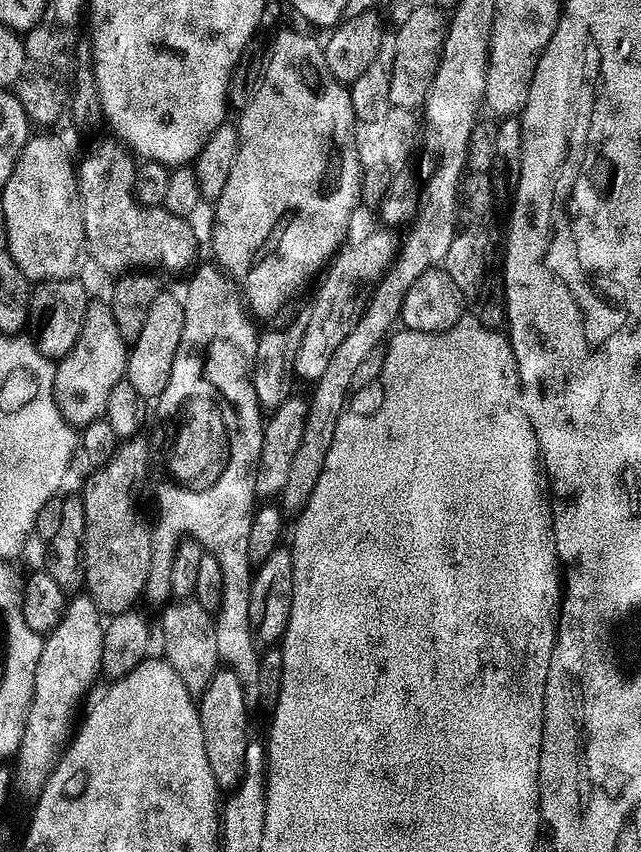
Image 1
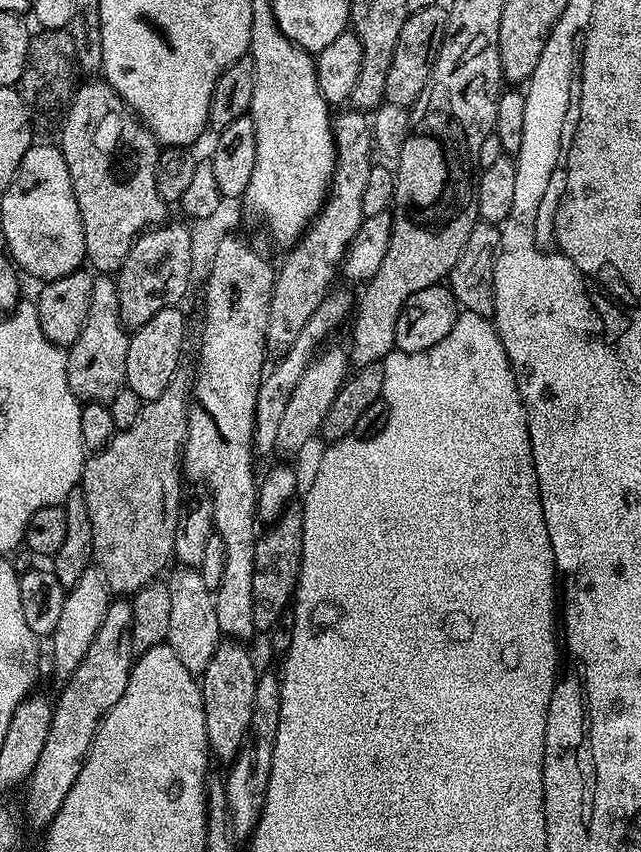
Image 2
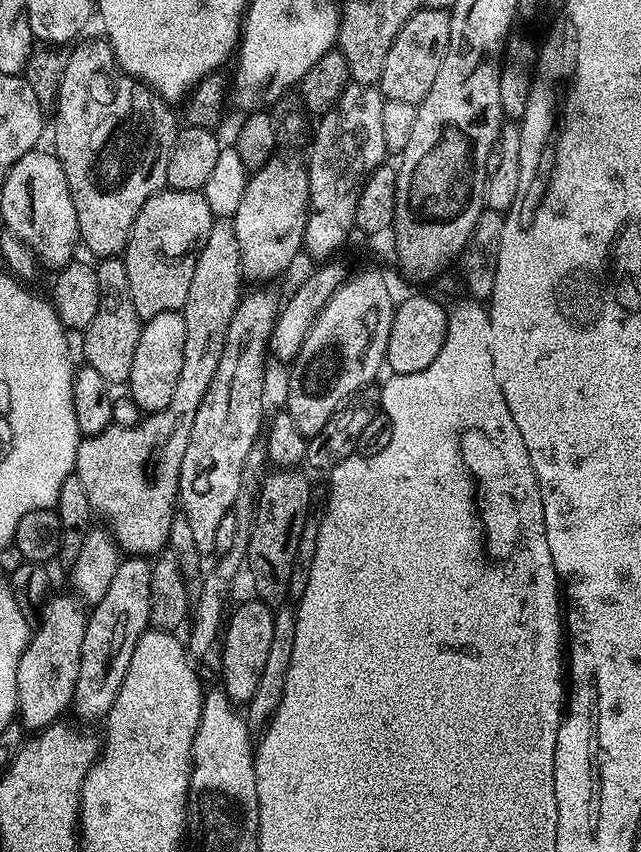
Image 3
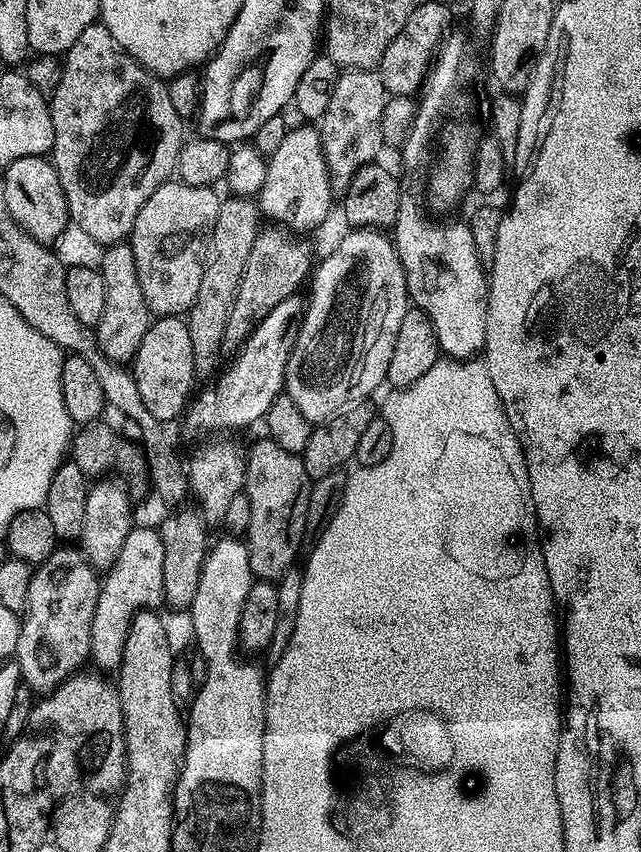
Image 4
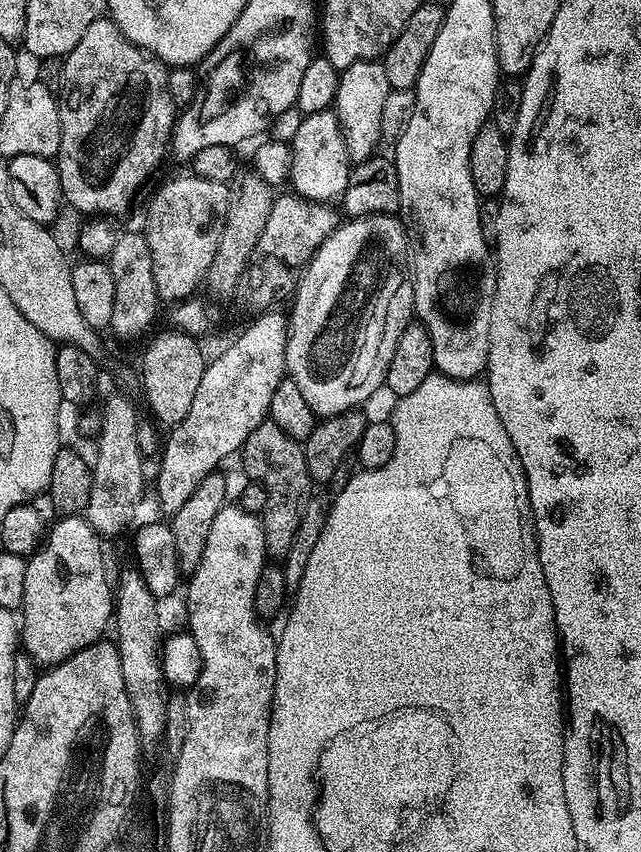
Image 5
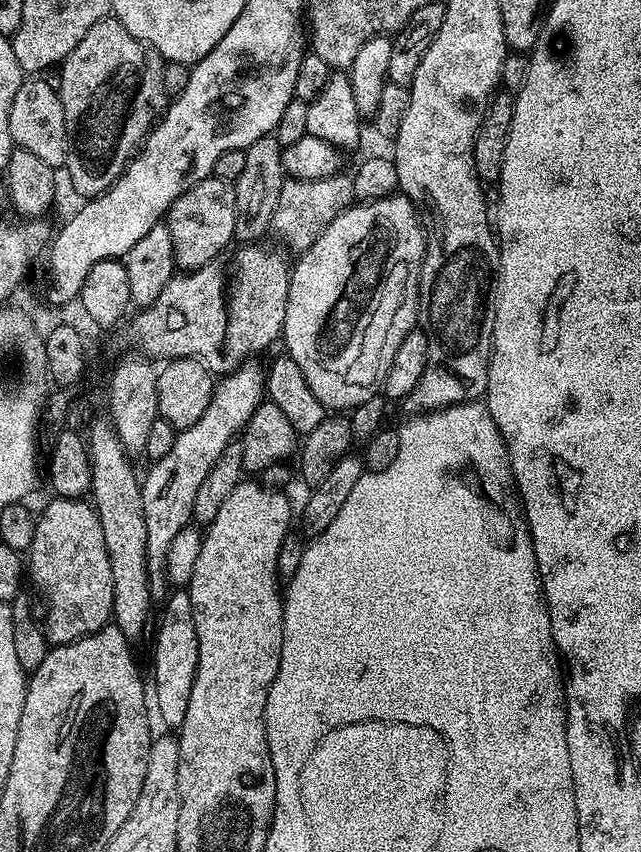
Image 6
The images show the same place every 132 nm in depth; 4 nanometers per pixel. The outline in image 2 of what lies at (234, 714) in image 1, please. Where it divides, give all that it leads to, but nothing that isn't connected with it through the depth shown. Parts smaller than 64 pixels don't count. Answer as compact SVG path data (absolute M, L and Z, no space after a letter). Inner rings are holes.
M231 638L225 639L214 650L214 658L210 658L210 666L202 674L202 695L204 698L204 717L206 718L206 738L208 750L225 762L235 760L248 736L250 714L254 710L254 690L258 667L252 661L243 643Z

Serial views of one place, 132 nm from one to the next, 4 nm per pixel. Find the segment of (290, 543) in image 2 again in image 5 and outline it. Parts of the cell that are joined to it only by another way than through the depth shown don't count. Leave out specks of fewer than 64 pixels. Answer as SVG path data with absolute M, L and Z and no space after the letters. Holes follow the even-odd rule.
M269 418L261 422L254 430L254 434L250 434L250 438L246 438L242 449L243 456L247 479L266 486L266 506L262 513L262 523L268 556L283 558L290 550L290 542L294 542L298 522L302 522L302 510L306 510L308 501L313 495L314 481L306 470L303 443L290 438L286 430L281 430Z

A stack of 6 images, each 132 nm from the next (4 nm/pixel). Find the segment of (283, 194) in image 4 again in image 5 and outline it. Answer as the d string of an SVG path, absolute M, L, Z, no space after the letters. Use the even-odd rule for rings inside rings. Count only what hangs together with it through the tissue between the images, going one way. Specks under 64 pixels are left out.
M327 108L304 116L302 126L298 126L298 134L294 134L290 147L292 150L290 184L296 195L304 196L307 200L339 201L348 185L353 165L350 163L344 135L335 111Z

